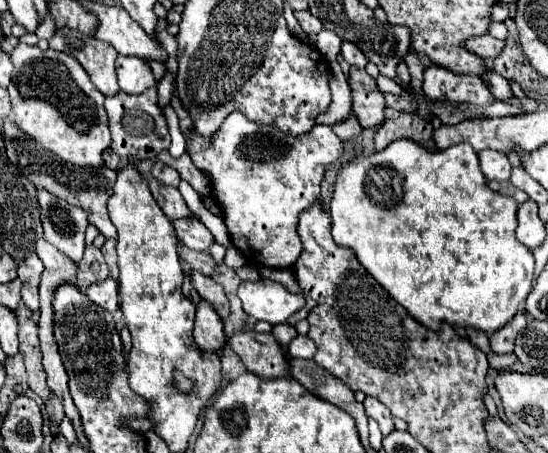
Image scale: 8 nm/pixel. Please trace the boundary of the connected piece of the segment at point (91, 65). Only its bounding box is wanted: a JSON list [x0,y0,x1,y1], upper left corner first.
[49,29,119,95]

